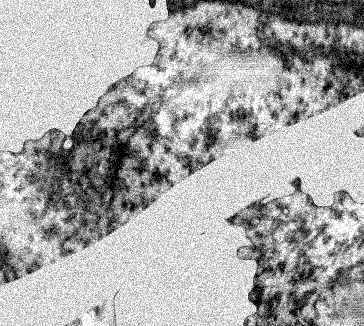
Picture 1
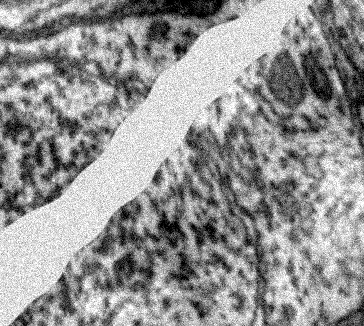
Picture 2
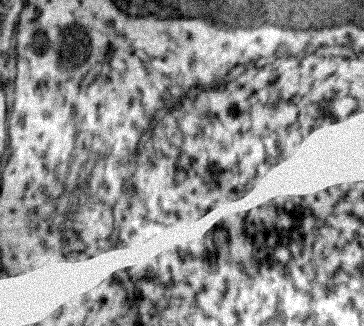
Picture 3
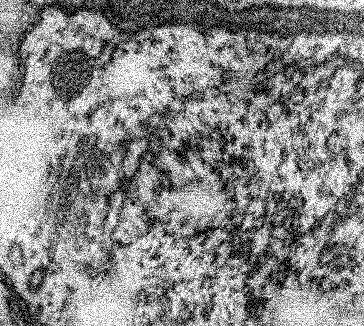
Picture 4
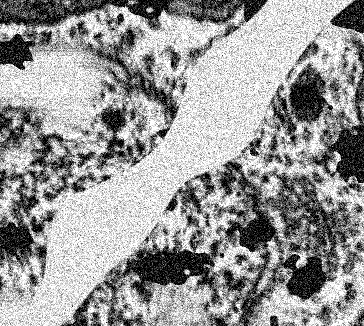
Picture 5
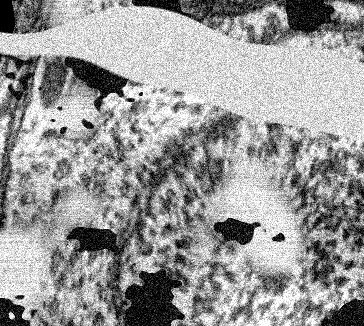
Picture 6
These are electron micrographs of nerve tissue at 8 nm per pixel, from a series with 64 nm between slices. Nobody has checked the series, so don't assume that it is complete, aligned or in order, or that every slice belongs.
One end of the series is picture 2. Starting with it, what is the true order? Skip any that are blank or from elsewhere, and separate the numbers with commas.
2, 6, 3, 5, 1, 4

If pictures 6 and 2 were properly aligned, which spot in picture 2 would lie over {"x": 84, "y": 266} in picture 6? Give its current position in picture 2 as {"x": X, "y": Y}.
{"x": 299, "y": 267}

